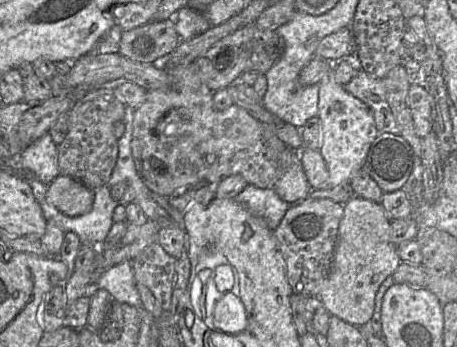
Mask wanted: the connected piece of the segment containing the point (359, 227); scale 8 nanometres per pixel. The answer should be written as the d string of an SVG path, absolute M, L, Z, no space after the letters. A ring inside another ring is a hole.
M353 197L344 204L331 268L317 297L331 315L355 326L371 319L378 288L401 261L390 241L390 223L381 203Z

